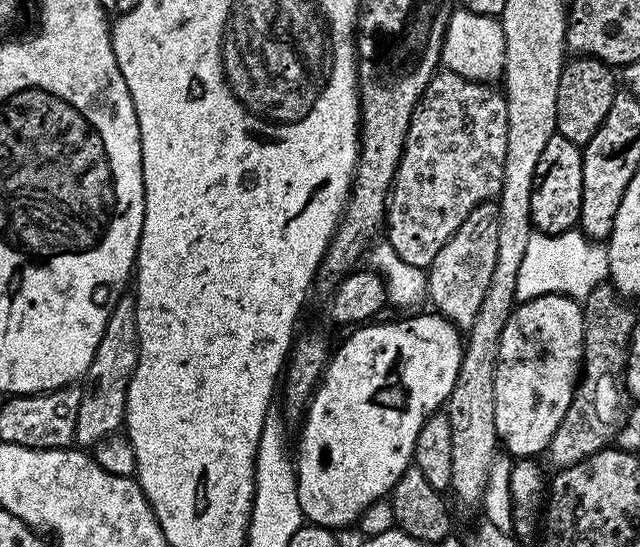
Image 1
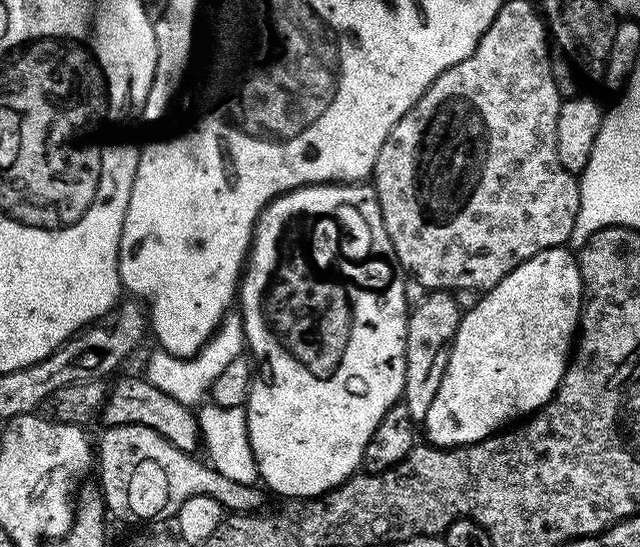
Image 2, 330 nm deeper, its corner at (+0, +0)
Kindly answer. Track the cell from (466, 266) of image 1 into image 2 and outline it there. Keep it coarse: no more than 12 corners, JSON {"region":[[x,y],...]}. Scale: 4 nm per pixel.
{"region":[[451,291],[409,311],[402,402],[426,418],[462,315]]}

